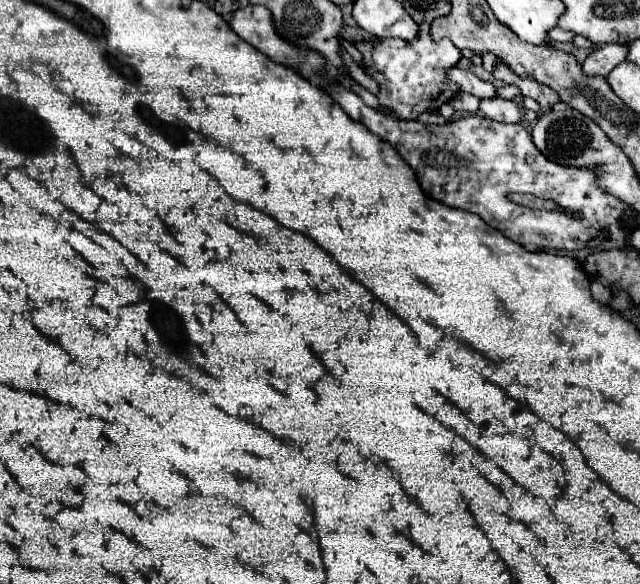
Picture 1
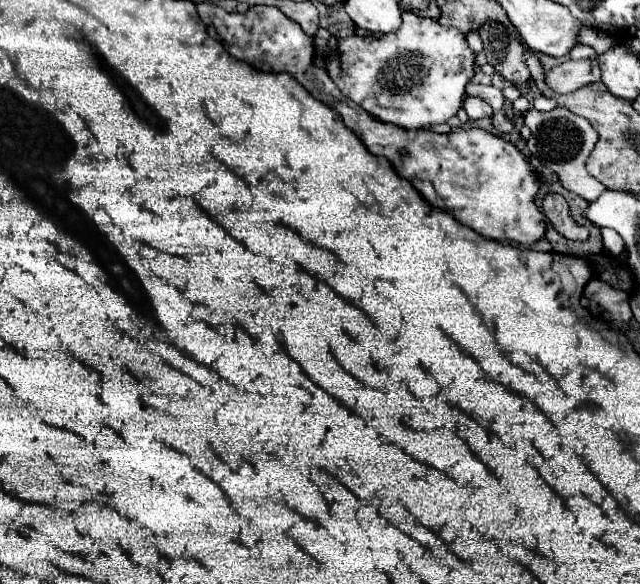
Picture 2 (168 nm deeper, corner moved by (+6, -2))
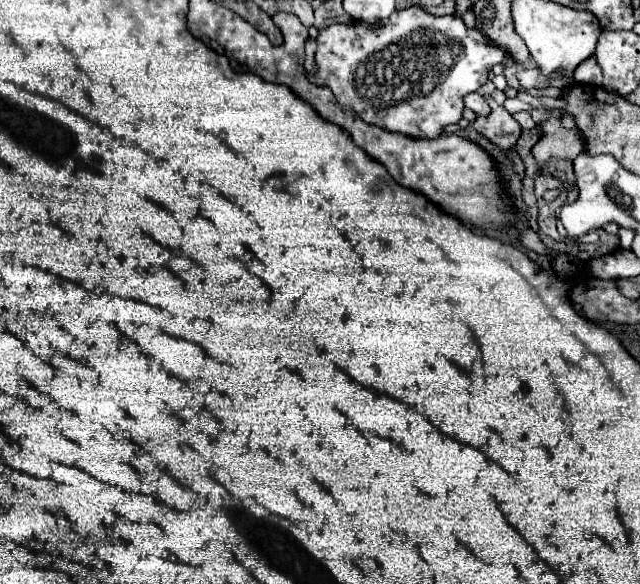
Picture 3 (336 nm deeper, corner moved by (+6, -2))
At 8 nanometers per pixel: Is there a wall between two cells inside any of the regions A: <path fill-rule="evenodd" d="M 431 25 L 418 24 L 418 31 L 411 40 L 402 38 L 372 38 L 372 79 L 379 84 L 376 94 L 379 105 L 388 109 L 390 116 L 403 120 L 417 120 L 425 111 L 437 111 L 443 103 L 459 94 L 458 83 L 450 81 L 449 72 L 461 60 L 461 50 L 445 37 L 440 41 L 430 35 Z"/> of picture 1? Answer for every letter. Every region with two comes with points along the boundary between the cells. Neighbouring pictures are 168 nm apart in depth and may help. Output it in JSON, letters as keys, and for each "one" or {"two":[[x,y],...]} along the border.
{"A":"one"}

